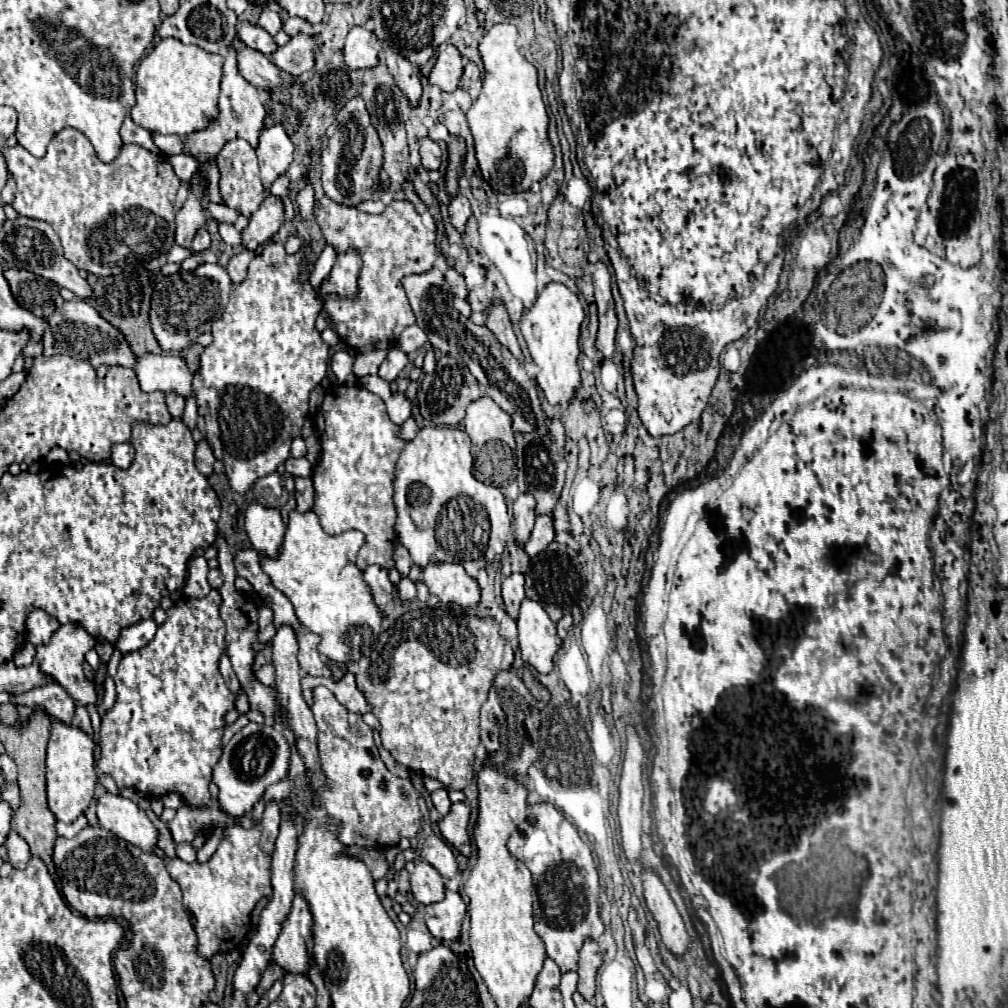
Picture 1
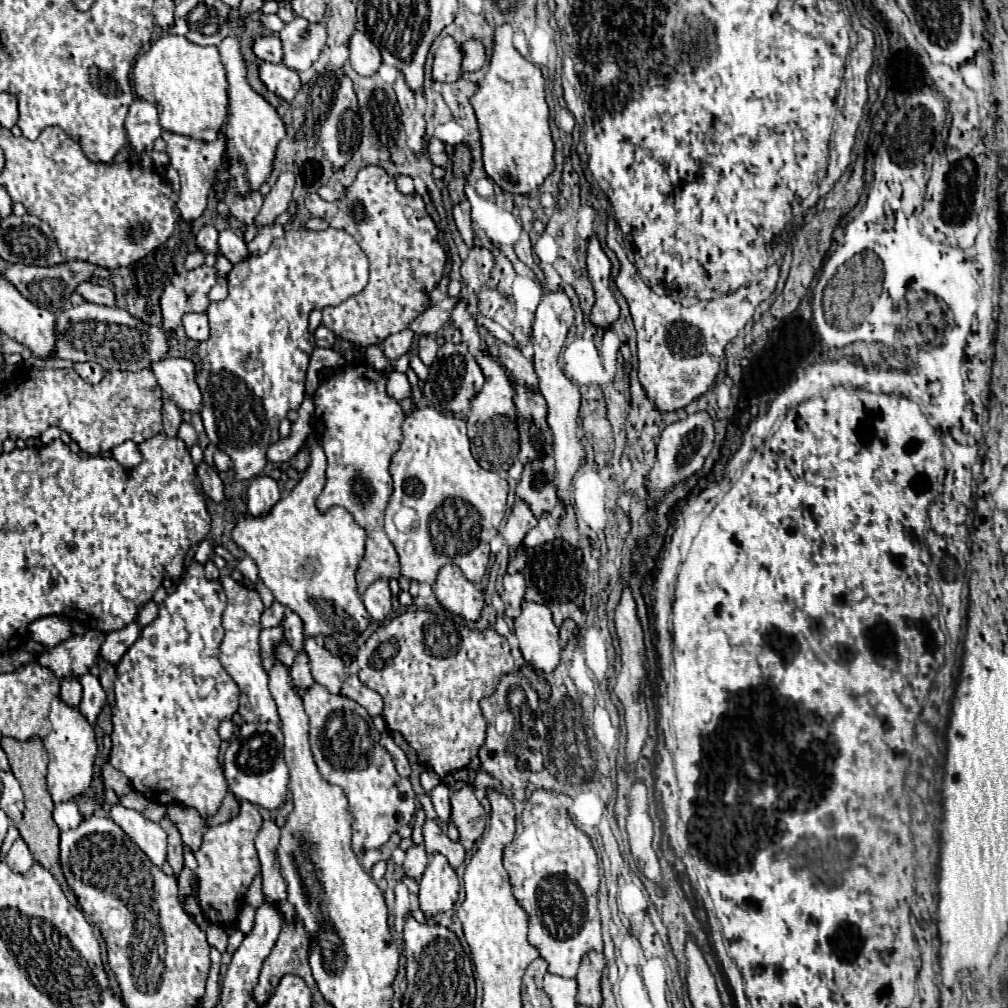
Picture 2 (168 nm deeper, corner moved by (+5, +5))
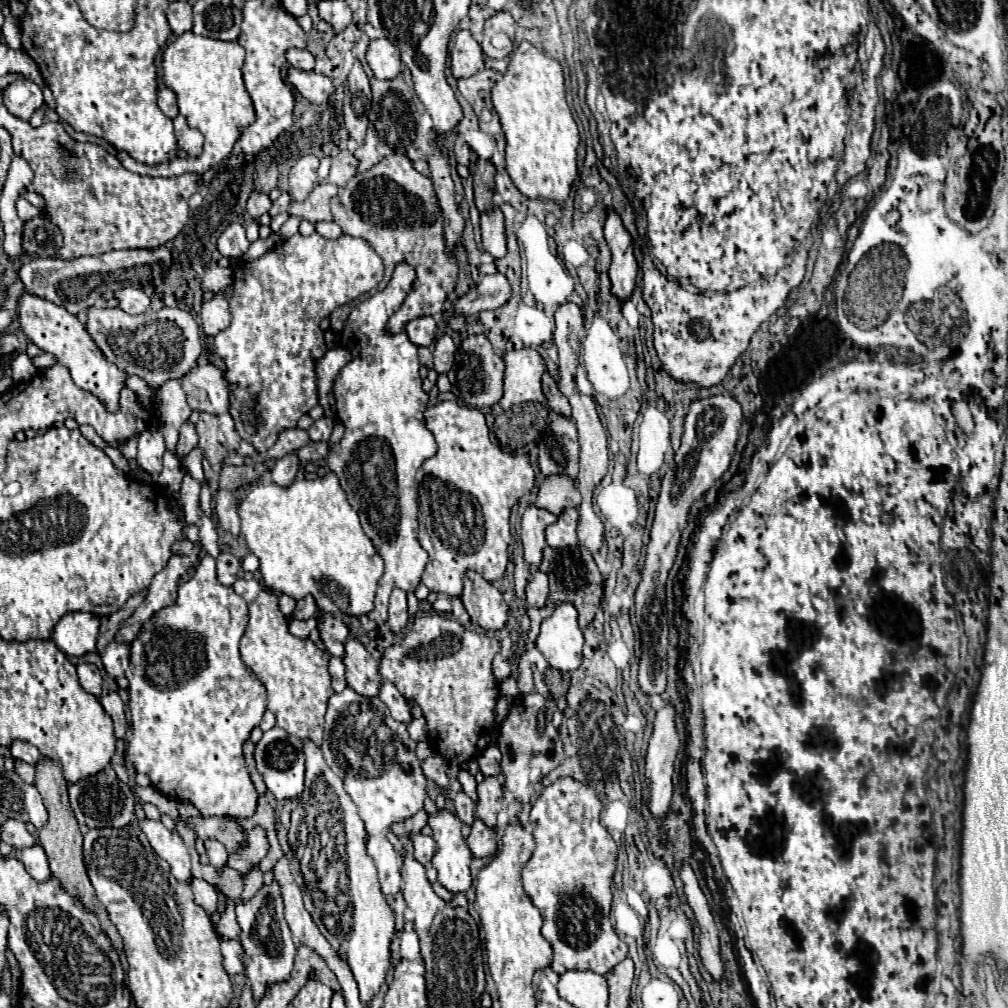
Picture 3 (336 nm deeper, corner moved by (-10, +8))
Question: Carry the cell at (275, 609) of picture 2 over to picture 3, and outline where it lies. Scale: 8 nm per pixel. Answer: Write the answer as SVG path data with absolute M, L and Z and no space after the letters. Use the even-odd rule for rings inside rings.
M306 596L306 598L302 598L302 600L298 602L298 606L296 606L296 610L294 610L294 616L292 616L292 618L308 620L308 618L316 616L316 612L318 612L318 606L316 606L314 596Z

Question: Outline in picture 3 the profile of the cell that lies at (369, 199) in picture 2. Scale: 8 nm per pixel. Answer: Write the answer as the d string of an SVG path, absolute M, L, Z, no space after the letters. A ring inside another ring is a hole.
M390 154L370 170L350 178L348 184L342 188L342 192L332 198L332 216L344 234L364 238L382 258L386 268L384 280L376 290L372 290L370 294L366 292L364 296L344 306L338 306L330 314L330 324L334 332L340 332L340 328L344 328L344 320L348 318L348 312L356 304L360 304L362 300L366 300L368 296L372 296L374 292L382 290L388 284L394 266L398 262L408 262L416 268L416 282L412 292L400 306L400 310L390 318L388 330L402 332L410 320L420 316L436 316L444 310L444 302L456 286L458 266L456 258L444 252L444 230L442 230L444 218L438 206L434 184L428 176L414 170L406 154Z

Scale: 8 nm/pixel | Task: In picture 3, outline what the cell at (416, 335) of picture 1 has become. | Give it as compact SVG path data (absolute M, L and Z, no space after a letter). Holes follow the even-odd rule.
M496 272L484 276L474 292L462 296L452 304L454 314L480 314L484 310L496 310L504 306L512 296L510 282L504 274Z

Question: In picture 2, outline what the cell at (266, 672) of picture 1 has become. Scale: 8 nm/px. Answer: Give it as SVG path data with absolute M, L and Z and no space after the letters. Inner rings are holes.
M273 627L273 629L263 629L261 631L261 639L259 639L259 645L261 645L261 661L263 661L263 669L269 671L275 663L273 655L271 655L271 649L273 649L273 643L281 641L283 637L283 631L281 627Z

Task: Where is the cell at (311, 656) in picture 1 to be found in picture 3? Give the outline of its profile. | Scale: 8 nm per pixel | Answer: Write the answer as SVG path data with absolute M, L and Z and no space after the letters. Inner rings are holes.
M350 638L346 642L344 664L346 664L346 682L352 690L368 698L378 696L382 684L378 660L374 660L372 654L356 638Z

